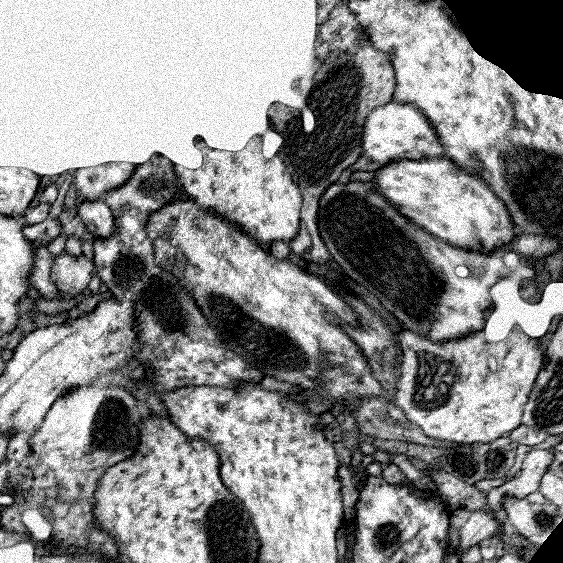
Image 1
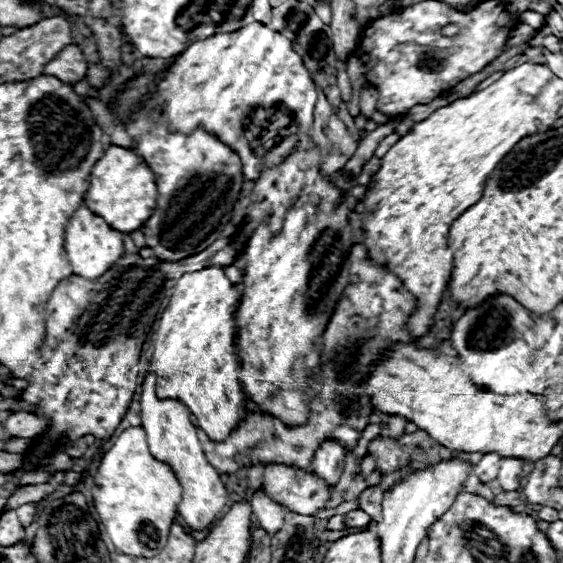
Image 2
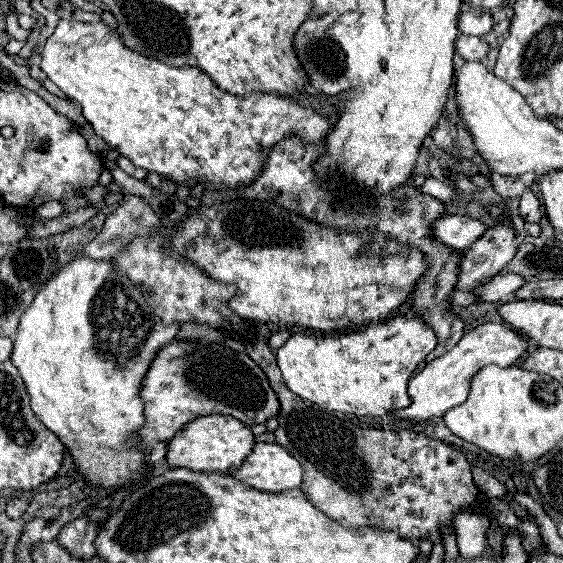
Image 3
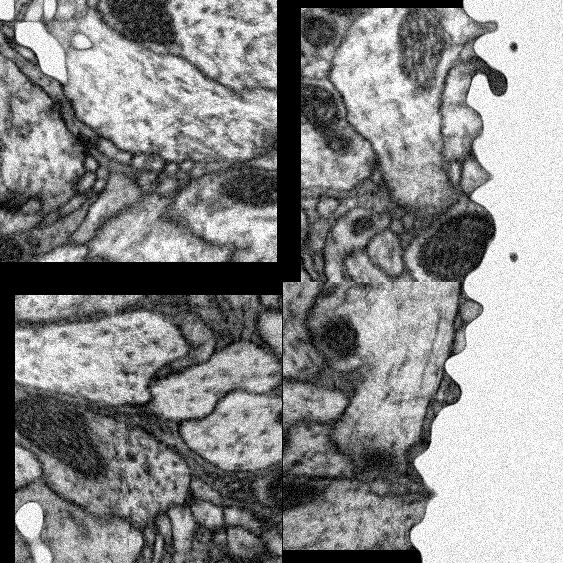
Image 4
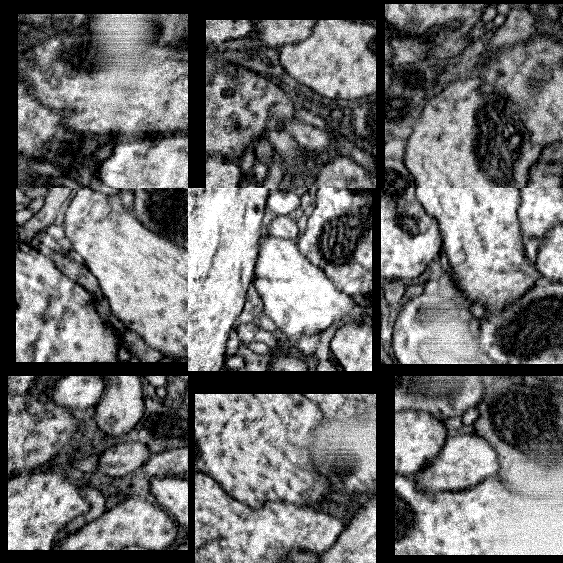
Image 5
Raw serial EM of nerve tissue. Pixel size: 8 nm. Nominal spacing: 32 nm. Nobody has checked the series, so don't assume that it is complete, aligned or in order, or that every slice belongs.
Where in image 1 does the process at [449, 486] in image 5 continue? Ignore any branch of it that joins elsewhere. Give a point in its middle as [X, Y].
[397, 132]

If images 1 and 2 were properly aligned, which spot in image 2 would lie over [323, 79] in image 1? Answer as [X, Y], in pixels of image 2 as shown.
[92, 348]

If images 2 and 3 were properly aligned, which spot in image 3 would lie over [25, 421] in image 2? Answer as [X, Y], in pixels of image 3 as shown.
[468, 540]

